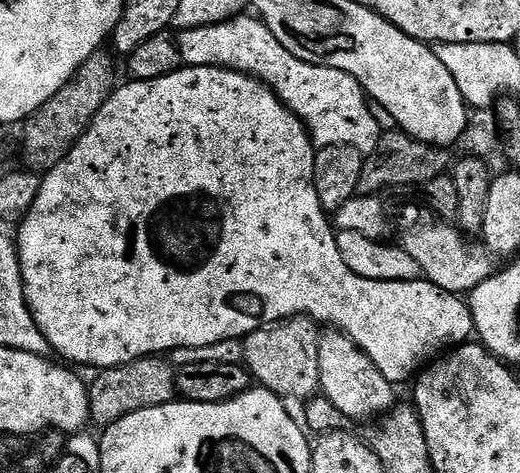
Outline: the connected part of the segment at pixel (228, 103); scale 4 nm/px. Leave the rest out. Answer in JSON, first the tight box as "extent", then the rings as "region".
{"extent":[16,65,475,384],"region":[[[183,65],[181,70],[172,72],[168,76],[160,76],[156,80],[148,80],[147,82],[130,80],[127,81],[127,83],[127,86],[119,85],[117,89],[113,91],[113,94],[111,94],[104,106],[100,108],[99,114],[95,116],[90,126],[83,135],[80,136],[78,142],[75,143],[64,158],[42,178],[42,187],[36,196],[36,200],[32,204],[32,208],[27,212],[25,218],[22,219],[20,225],[17,227],[17,230],[19,229],[18,238],[16,237],[18,263],[22,269],[22,287],[26,293],[26,304],[30,307],[30,315],[36,320],[40,332],[48,340],[51,351],[53,351],[55,355],[58,353],[59,356],[57,355],[57,357],[59,359],[67,358],[67,360],[62,360],[65,360],[67,363],[75,362],[75,364],[70,363],[75,367],[94,366],[93,369],[95,371],[107,370],[108,368],[116,368],[117,366],[128,364],[129,362],[135,362],[137,358],[166,356],[169,355],[170,351],[176,348],[204,348],[208,344],[216,344],[217,342],[223,342],[229,338],[242,340],[245,339],[247,334],[253,332],[253,330],[258,330],[271,322],[280,322],[288,318],[305,316],[314,319],[315,323],[318,324],[327,322],[325,324],[327,327],[339,330],[341,334],[351,338],[351,340],[370,357],[372,364],[376,364],[378,371],[380,371],[391,384],[399,384],[398,382],[406,381],[406,383],[409,383],[411,379],[415,377],[416,372],[423,369],[424,363],[427,360],[433,359],[443,348],[460,346],[471,341],[472,335],[475,333],[474,317],[472,316],[469,305],[467,305],[459,295],[450,294],[447,290],[442,290],[439,286],[434,286],[431,282],[425,280],[419,280],[417,282],[381,282],[380,280],[368,280],[367,278],[356,276],[356,272],[352,272],[348,268],[348,264],[344,264],[344,260],[340,256],[335,227],[332,225],[327,211],[323,210],[320,204],[320,196],[316,196],[316,188],[314,187],[314,156],[316,147],[314,143],[310,141],[310,135],[306,133],[306,127],[303,126],[301,120],[273,94],[259,78],[253,78],[250,74],[242,74],[239,70],[226,70],[223,66]]]}

